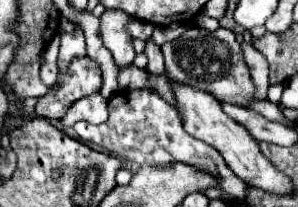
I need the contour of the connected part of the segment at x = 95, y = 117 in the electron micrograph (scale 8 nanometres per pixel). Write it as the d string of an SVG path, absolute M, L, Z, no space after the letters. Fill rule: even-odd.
M95 94L93 98L83 98L81 102L75 102L69 108L69 114L65 114L65 118L61 120L61 124L65 128L71 128L79 120L85 120L89 124L101 124L107 118L109 118L107 100L101 94Z

